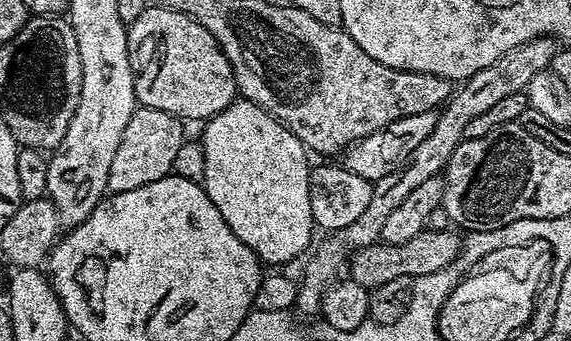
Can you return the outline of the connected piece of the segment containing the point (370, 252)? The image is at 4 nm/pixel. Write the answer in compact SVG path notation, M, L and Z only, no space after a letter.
M428 229L417 233L417 237L405 241L403 245L380 241L356 251L351 256L349 278L357 281L357 285L368 289L385 285L385 281L393 281L397 277L417 280L423 275L437 273L437 269L443 269L445 265L449 265L458 257L460 246L461 235L455 229L443 231Z

